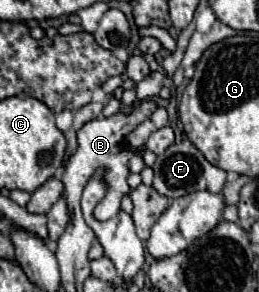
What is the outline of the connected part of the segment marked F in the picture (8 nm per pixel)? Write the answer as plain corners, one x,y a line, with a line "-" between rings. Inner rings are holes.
182,140
182,142
176,142
172,144
170,148
166,148
164,154
160,154
156,158
156,164
152,166
154,170
154,188
168,196
170,200
174,198
180,198
180,196
186,196
190,192
198,192
198,190
210,190
210,192
220,192
224,182
226,182
226,172
214,164
210,164
202,152
190,142
190,140

